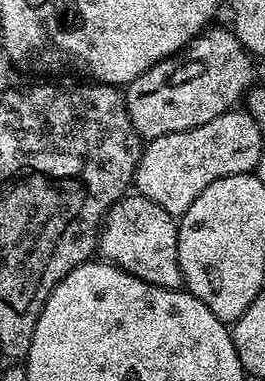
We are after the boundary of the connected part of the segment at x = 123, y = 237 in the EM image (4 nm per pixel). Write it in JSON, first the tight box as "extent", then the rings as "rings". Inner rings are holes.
{"extent":[99,193,182,290],"rings":[[[126,193],[106,214],[99,231],[99,254],[104,261],[147,284],[168,290],[182,289],[174,215],[139,193]]]}

